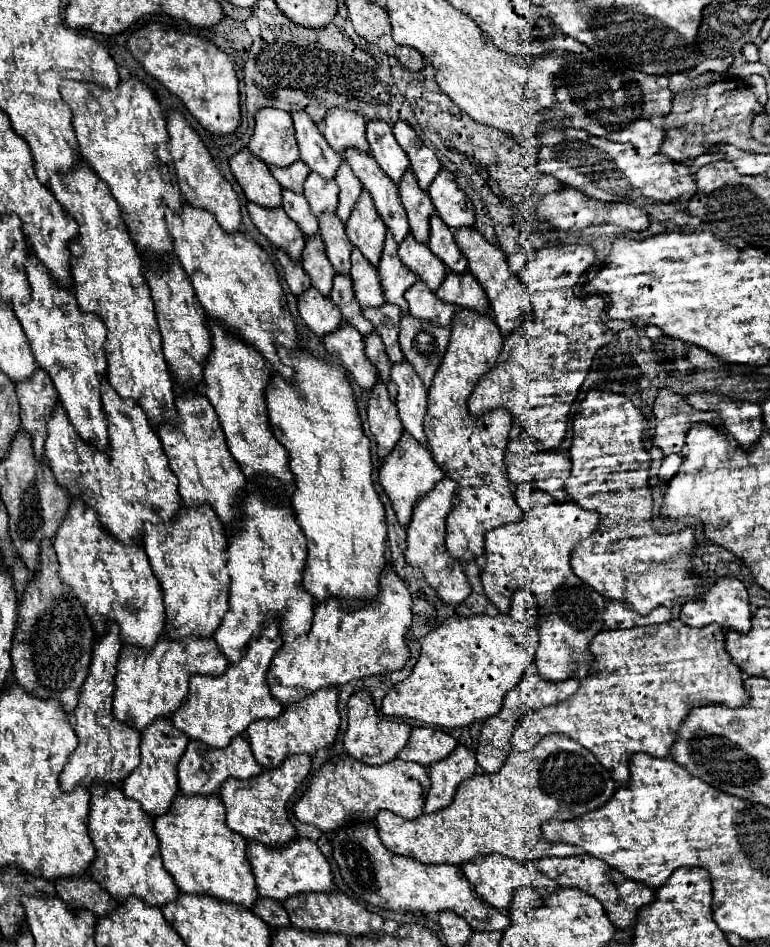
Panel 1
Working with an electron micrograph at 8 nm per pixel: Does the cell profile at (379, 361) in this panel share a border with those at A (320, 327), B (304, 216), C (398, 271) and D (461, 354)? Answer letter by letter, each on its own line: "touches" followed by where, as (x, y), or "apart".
A: apart
B: apart
C: apart
D: apart

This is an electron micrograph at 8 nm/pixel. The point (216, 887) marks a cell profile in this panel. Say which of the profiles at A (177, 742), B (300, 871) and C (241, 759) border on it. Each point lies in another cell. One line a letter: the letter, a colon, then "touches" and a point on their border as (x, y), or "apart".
A: touches (169, 807)
B: touches (251, 869)
C: touches (197, 796)

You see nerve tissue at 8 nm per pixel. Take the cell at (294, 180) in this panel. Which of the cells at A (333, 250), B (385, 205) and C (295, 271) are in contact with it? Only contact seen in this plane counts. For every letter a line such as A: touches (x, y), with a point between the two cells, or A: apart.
A: apart
B: apart
C: apart

